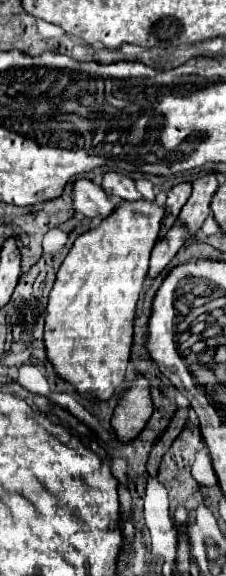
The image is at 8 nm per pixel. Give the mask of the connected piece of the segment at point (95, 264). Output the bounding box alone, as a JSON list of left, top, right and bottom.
[46,201,164,401]

